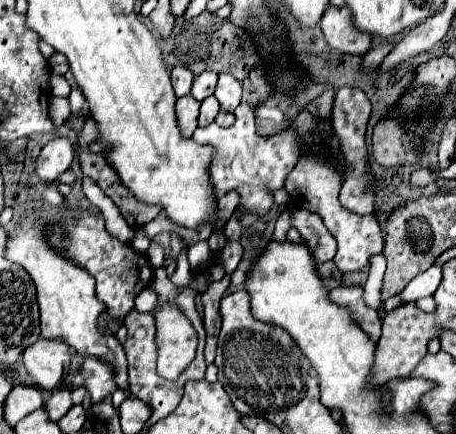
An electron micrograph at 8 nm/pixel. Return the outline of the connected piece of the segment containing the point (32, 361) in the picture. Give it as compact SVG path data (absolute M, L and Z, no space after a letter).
M40 339L24 351L24 367L38 389L54 391L70 365L70 347L58 339Z

